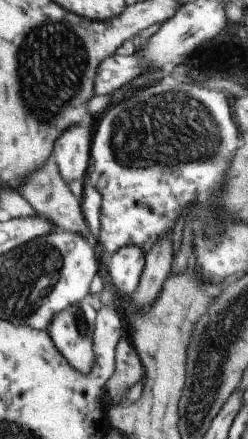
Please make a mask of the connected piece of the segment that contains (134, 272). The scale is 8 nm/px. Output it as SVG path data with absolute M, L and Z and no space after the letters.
M123 246L107 256L107 273L121 296L130 296L136 289L145 255L137 246Z

